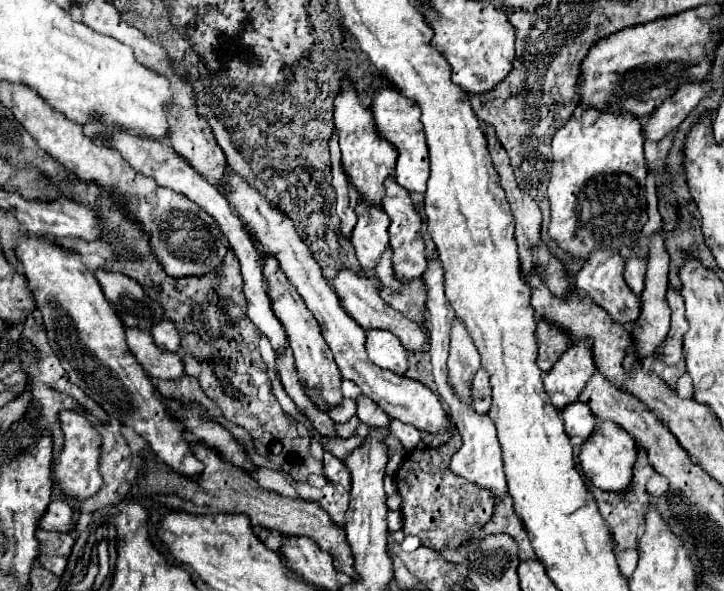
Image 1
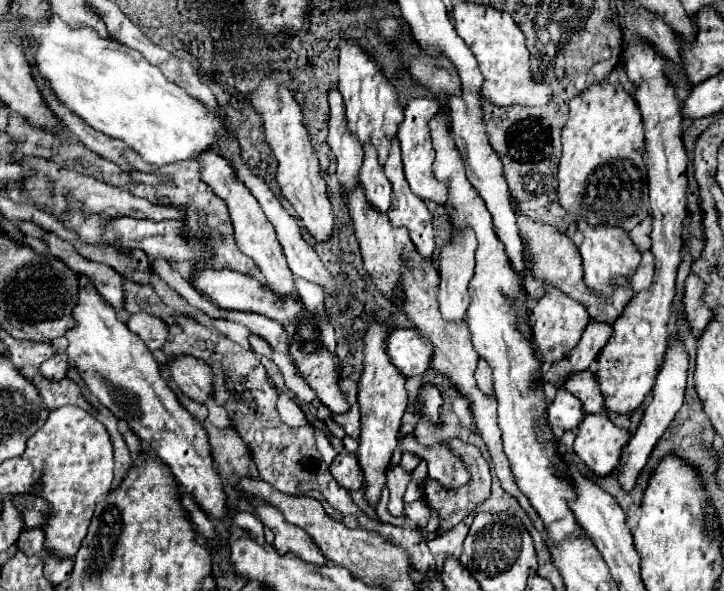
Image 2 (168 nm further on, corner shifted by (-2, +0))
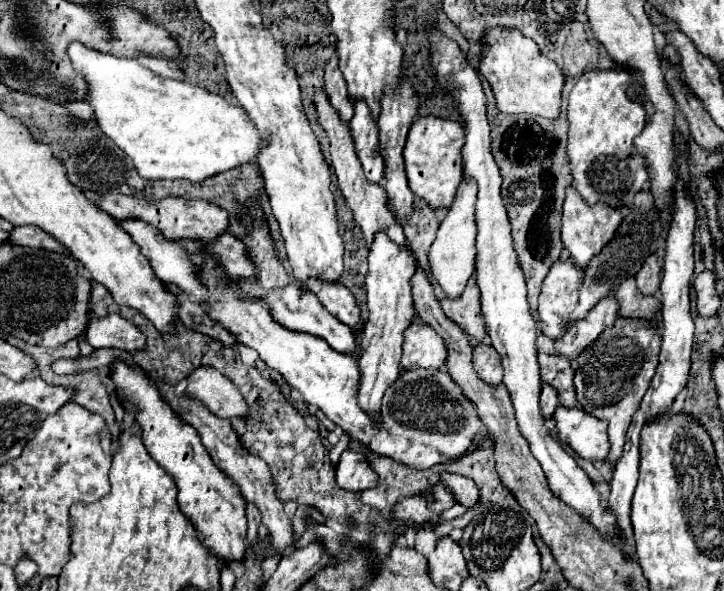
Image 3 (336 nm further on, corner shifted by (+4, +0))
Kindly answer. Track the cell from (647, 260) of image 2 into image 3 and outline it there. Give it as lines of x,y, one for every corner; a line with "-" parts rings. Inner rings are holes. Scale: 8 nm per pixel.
656,254
648,256
646,262
642,264
640,272
636,274
636,284
638,284
638,290
642,294
656,294
658,288
660,288
660,274
662,274
662,262

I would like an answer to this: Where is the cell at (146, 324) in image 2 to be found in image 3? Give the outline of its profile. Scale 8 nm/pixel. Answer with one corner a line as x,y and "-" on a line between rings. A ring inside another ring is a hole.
110,314
86,328
86,340
94,348
118,348
130,354
146,346
146,336
120,314

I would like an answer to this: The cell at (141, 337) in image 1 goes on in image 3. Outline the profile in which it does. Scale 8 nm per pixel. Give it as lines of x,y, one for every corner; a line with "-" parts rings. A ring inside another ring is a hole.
212,366
194,368
186,380
186,396
202,402
218,418
242,418
248,410
238,388

